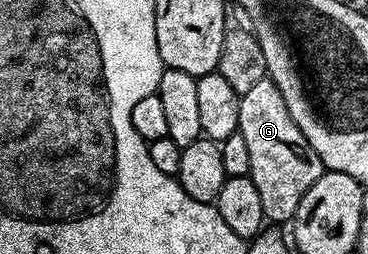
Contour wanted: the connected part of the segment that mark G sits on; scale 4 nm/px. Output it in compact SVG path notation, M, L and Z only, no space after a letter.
M268 77L259 80L259 84L254 84L246 94L241 95L237 129L243 136L243 141L247 143L247 153L251 156L248 177L253 179L255 188L259 188L259 201L263 204L266 219L273 224L292 223L299 208L299 200L303 200L307 188L311 188L311 184L319 180L319 176L325 173L326 168L319 160L319 156L315 156L315 148L307 144L307 136L299 132L299 124L291 120L291 112L287 112L287 104L283 104L283 92L279 92L279 88Z

